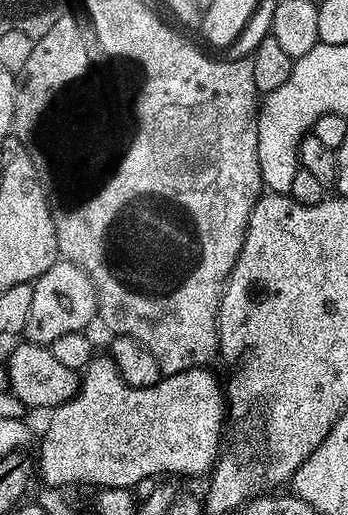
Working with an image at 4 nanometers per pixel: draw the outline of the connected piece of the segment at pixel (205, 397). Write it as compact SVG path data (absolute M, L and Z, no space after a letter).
M93 355L92 361L84 369L80 376L80 389L76 391L76 396L70 398L65 404L60 404L51 409L48 425L44 428L44 437L40 440L40 464L38 460L38 476L44 479L43 483L50 488L67 489L67 484L97 484L97 489L107 488L128 488L135 489L144 480L152 480L160 476L163 472L173 472L176 476L201 476L207 477L212 469L216 467L216 462L220 458L222 445L220 445L220 431L224 428L226 421L226 392L216 381L216 376L212 370L205 370L203 367L191 368L189 372L179 372L173 376L164 376L154 386L145 388L135 388L130 386L120 378L120 371L114 366L111 355Z

